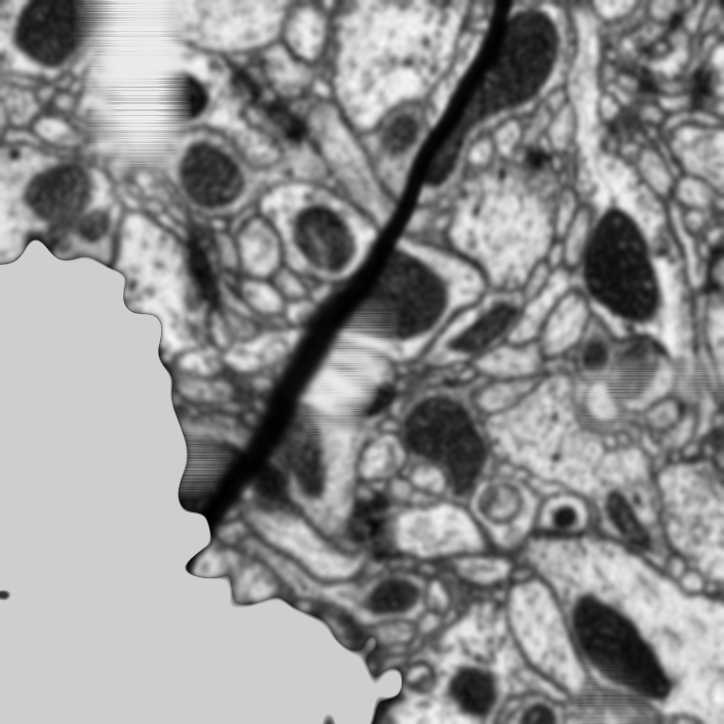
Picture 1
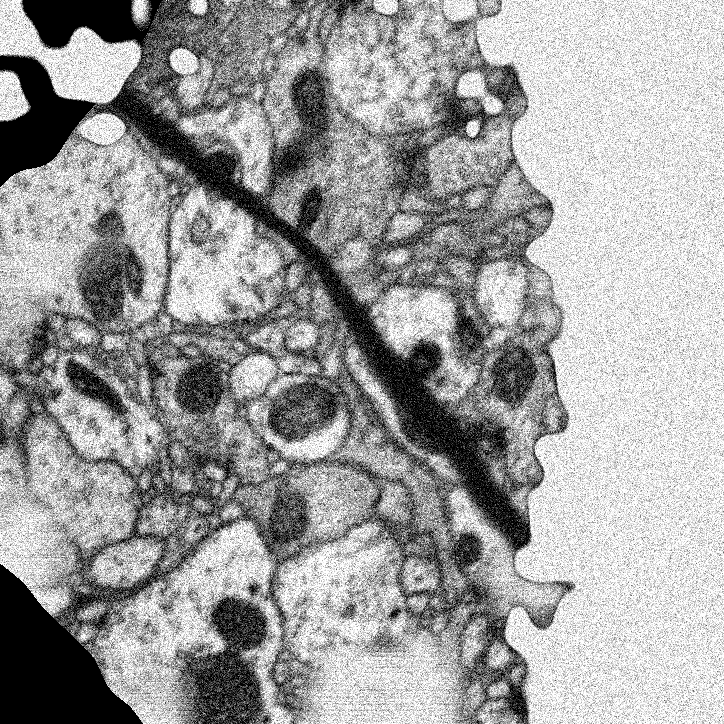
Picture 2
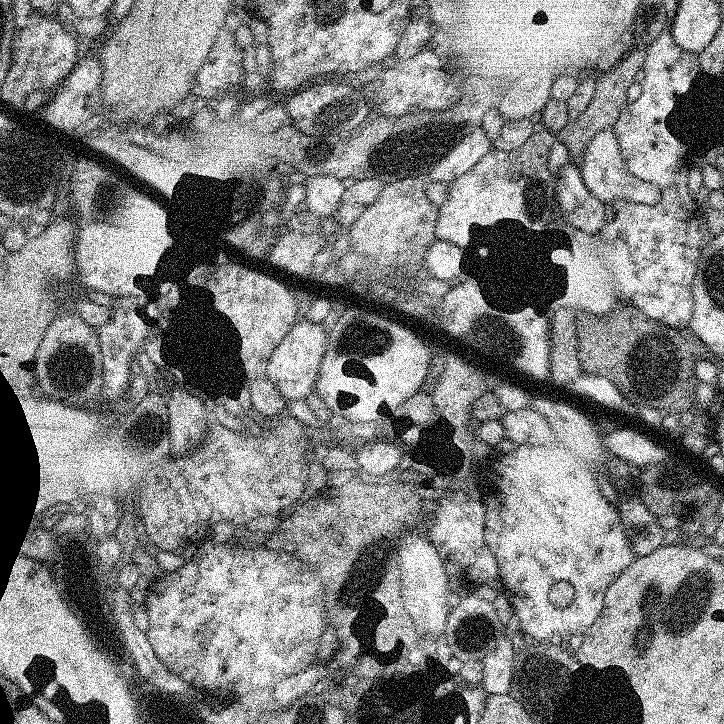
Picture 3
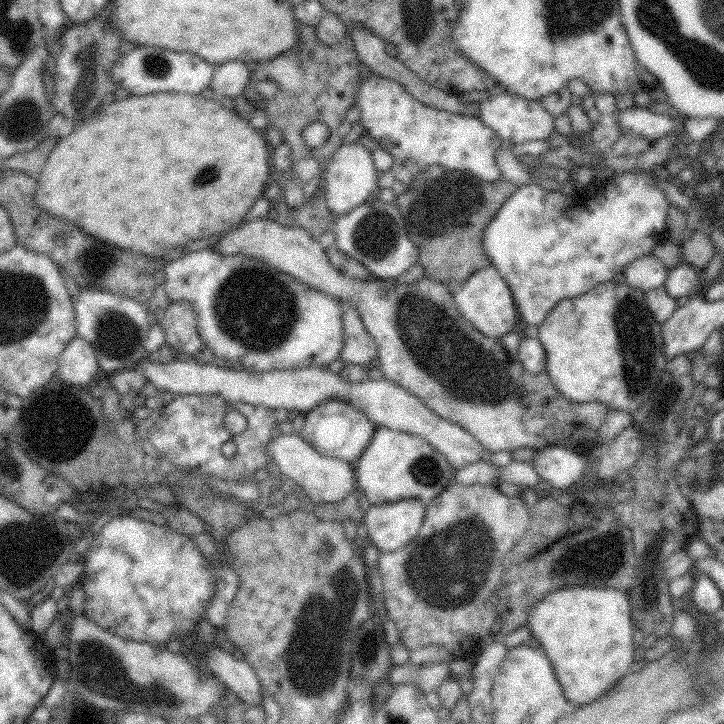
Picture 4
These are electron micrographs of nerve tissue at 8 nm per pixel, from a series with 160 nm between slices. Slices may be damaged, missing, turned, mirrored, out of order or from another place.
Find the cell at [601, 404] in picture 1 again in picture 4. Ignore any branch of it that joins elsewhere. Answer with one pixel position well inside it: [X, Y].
[561, 468]

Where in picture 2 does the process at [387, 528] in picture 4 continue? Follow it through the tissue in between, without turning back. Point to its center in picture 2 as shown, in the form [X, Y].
[501, 293]

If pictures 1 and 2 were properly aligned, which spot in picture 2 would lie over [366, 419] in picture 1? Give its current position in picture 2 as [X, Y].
[465, 336]

